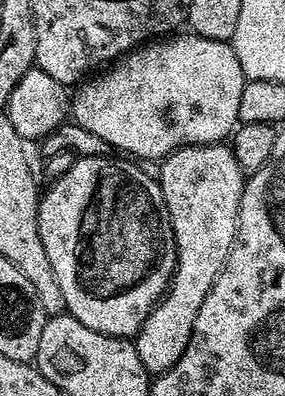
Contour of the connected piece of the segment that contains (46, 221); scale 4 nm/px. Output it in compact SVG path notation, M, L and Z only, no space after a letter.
M80 157L69 168L69 171L52 180L39 199L39 234L41 243L45 243L45 255L49 255L49 263L53 263L53 275L57 275L57 283L61 287L66 312L68 314L71 312L75 321L85 323L85 327L93 327L93 331L101 331L110 337L131 339L139 332L144 319L150 315L151 310L168 292L171 277L175 274L175 232L173 223L169 219L169 211L165 207L165 195L161 191L158 180L152 174L150 177L145 170L138 169L135 166L138 164L134 160L115 160L111 157Z

